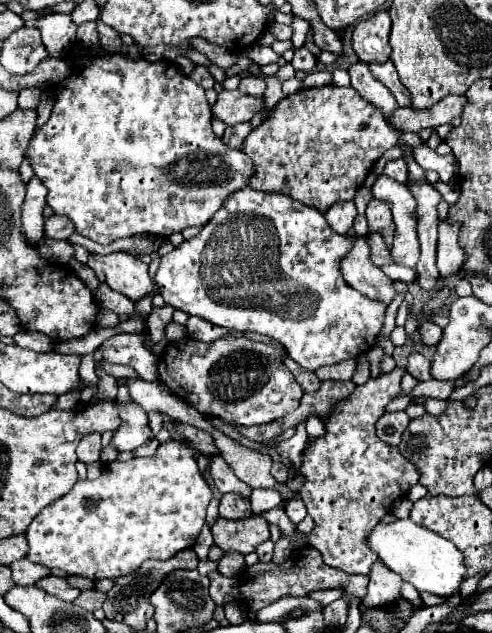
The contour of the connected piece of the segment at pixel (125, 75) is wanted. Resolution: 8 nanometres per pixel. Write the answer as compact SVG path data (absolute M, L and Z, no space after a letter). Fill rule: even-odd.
M85 50L79 52L71 62L73 62L71 76L59 86L57 94L53 88L53 96L55 96L53 114L47 120L47 124L43 124L29 140L25 158L31 162L35 176L49 190L47 204L53 208L55 214L67 216L75 224L75 232L91 238L97 244L111 244L119 238L127 238L127 236L135 236L135 234L151 234L151 236L169 238L171 234L183 232L189 226L205 226L209 222L209 218L223 206L225 198L229 198L233 192L237 192L249 184L249 178L253 176L253 160L247 158L243 150L233 150L233 148L225 146L221 142L221 138L217 138L213 134L213 130L211 130L213 114L211 114L211 106L205 98L205 90L197 82L193 82L189 76L181 74L181 70L175 64L167 64L169 60L149 64L145 58L129 60L121 54L95 56Z

